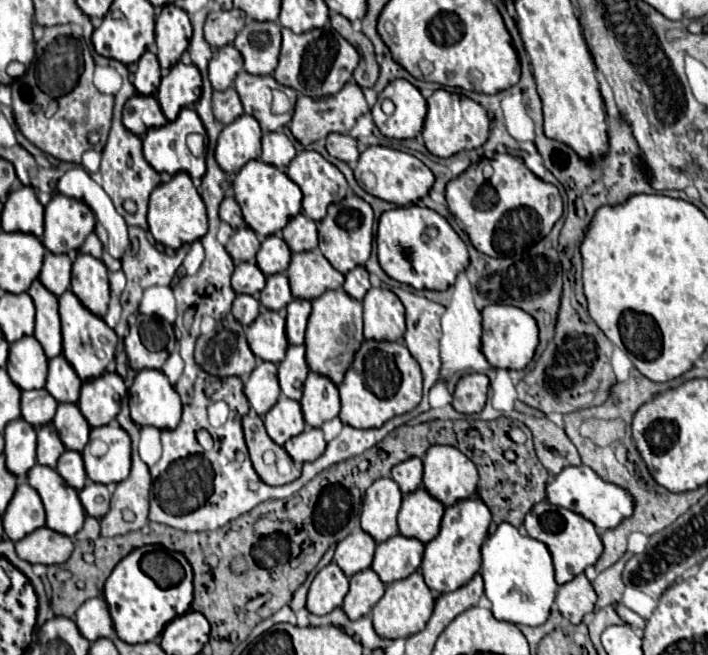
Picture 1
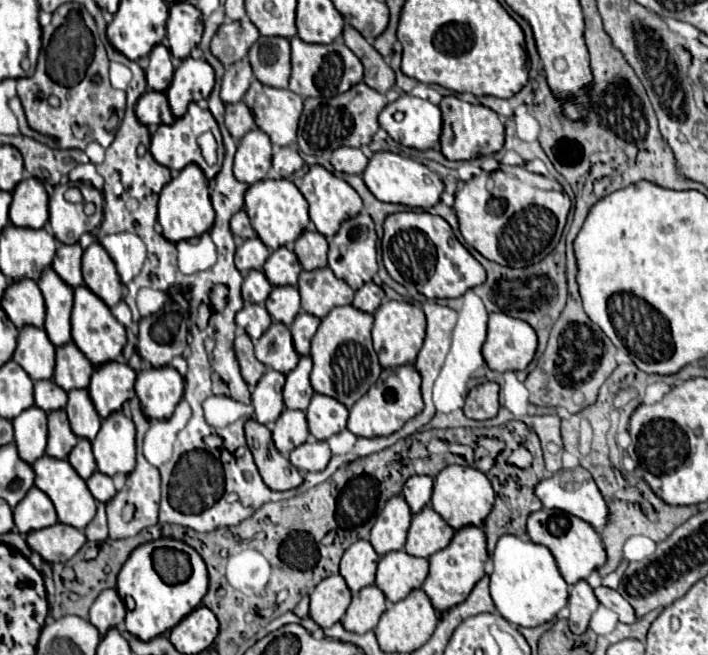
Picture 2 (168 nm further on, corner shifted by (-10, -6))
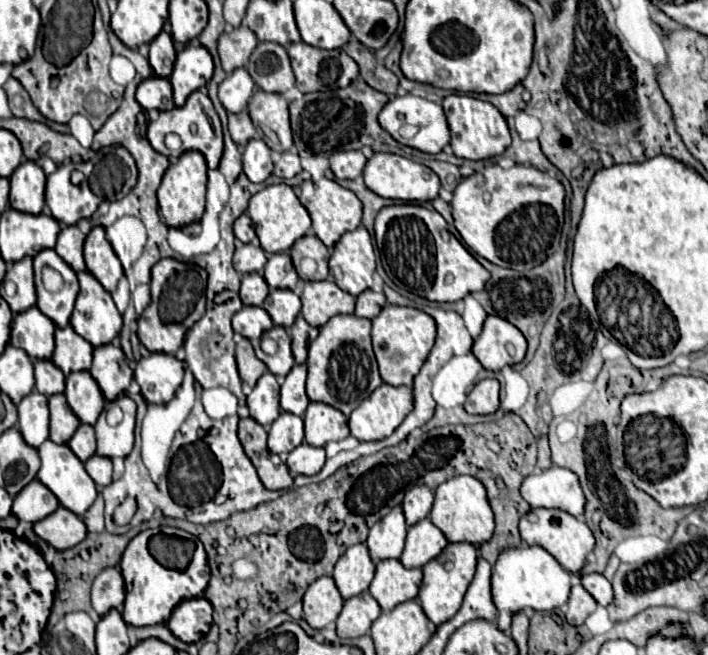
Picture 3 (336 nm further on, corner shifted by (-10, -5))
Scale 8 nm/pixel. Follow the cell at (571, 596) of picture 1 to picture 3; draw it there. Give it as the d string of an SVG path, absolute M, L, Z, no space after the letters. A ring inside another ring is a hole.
M573 584L571 588L571 596L567 602L567 622L573 626L581 626L585 622L585 618L597 608L595 598L583 588L583 584Z

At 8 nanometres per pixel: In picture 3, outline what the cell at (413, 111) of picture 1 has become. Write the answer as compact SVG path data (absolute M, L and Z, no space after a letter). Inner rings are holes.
M405 94L405 96L397 96L397 98L389 100L385 104L385 108L381 110L381 114L379 114L379 124L397 142L401 142L405 146L411 146L411 148L417 148L417 150L427 152L427 154L441 152L449 144L449 138L451 138L449 136L449 126L447 126L447 120L445 120L441 104L429 102L429 100L413 96L413 94ZM407 128L415 128L415 134L407 136Z

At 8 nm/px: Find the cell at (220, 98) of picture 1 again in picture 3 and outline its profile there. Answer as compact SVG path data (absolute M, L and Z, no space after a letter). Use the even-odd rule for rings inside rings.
M241 110L237 114L229 114L229 132L231 132L233 142L241 148L247 144L247 140L257 136L255 124L251 122L251 116L247 110Z

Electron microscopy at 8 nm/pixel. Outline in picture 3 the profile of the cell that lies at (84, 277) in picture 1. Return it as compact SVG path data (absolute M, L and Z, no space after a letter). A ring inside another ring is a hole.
M101 226L93 228L87 234L85 264L87 264L87 270L101 282L101 286L107 292L113 292L117 288L117 282L123 276L123 268L119 258L115 258L115 252L111 250L111 244L107 242L105 230Z

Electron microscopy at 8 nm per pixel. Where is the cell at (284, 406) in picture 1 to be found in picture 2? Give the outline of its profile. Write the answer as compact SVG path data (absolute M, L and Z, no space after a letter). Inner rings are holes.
M285 409L273 427L273 443L275 443L277 451L283 457L289 457L289 453L295 447L303 445L307 441L307 437L309 437L309 431L307 431L305 413Z

